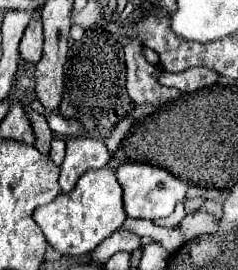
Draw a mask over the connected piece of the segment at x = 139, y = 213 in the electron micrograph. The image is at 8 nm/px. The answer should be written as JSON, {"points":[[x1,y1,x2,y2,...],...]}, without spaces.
{"points":[[123,163,117,169,117,179,123,187,123,203,127,217,133,219,159,219,169,217,177,203,187,199,187,185,161,167,153,167,149,163]]}

